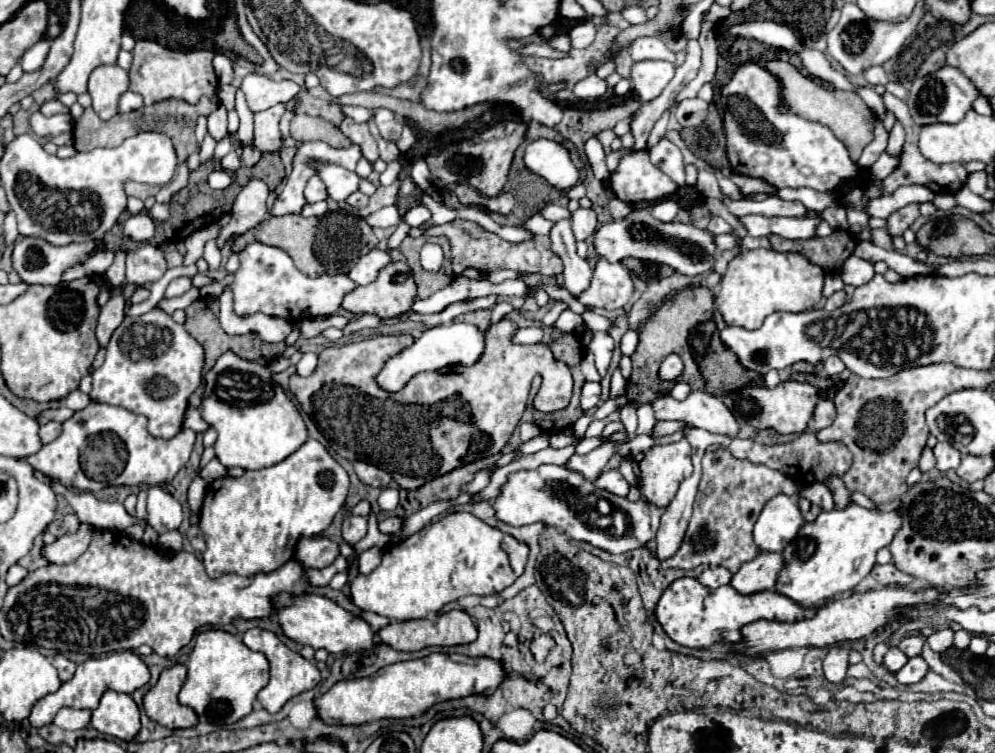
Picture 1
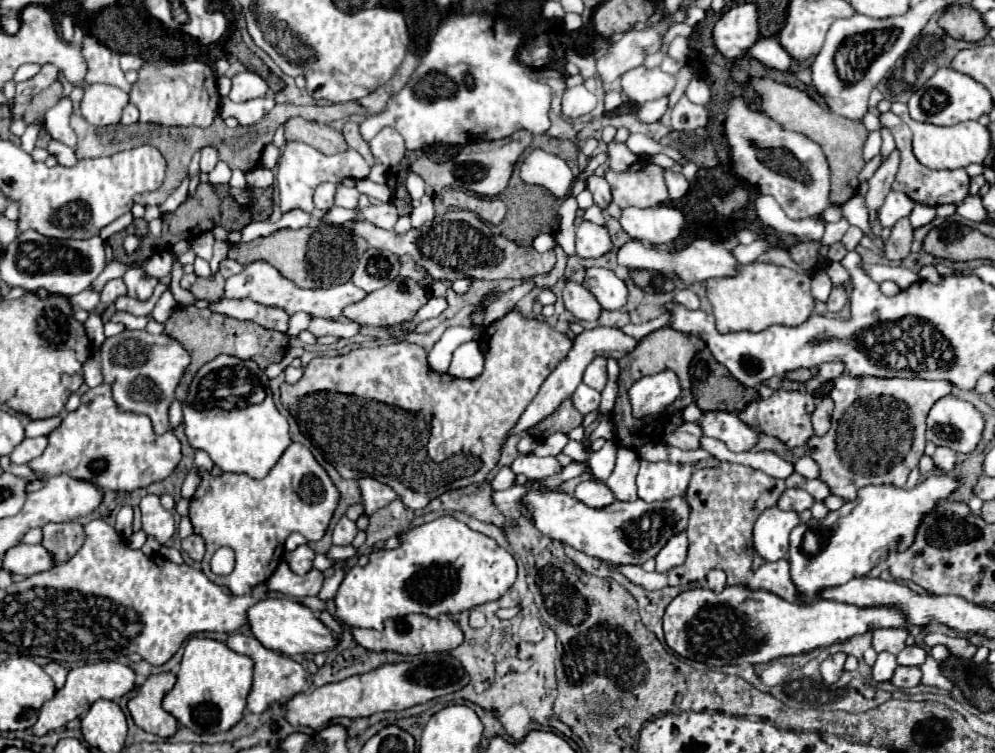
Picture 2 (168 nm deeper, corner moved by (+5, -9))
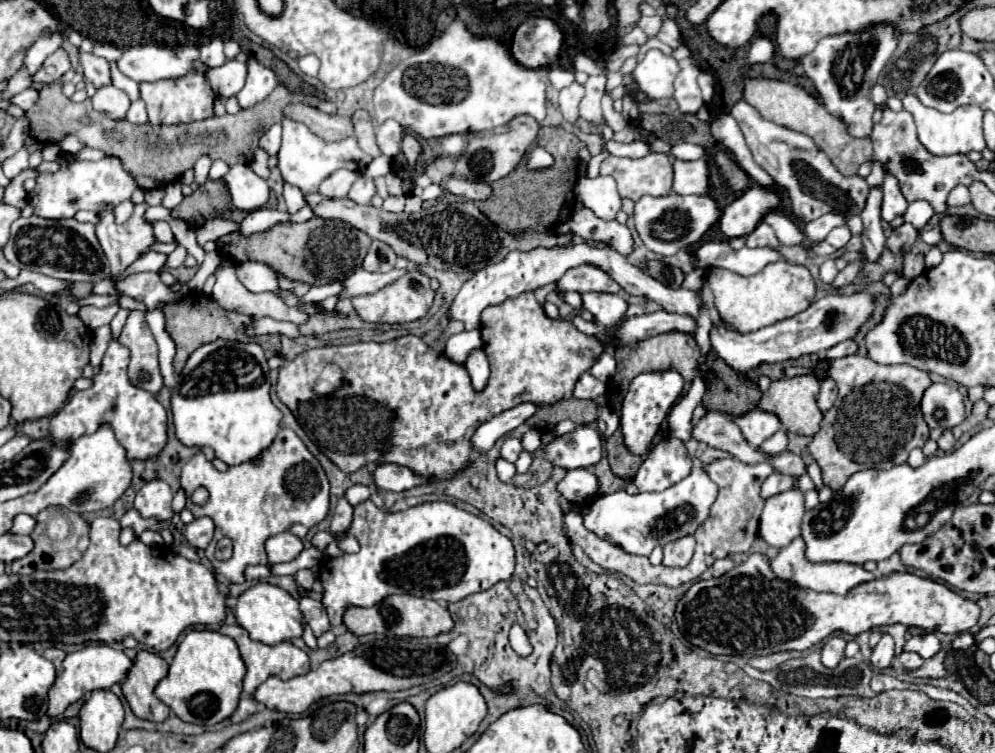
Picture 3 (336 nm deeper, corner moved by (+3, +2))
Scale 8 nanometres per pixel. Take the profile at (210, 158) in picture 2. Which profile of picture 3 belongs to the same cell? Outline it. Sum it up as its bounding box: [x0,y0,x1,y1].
[194,157,212,185]

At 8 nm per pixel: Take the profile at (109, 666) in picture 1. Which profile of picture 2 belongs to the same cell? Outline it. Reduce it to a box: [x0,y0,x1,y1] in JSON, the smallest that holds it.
[32,660,136,736]

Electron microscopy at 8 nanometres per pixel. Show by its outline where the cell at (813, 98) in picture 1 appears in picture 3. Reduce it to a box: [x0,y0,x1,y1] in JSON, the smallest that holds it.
[742,79,872,175]

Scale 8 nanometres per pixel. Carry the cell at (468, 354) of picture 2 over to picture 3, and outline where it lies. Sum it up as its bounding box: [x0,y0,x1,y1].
[464,349,490,391]

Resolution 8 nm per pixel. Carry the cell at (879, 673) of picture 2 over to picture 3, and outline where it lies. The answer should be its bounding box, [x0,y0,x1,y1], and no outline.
[872,635,894,669]

